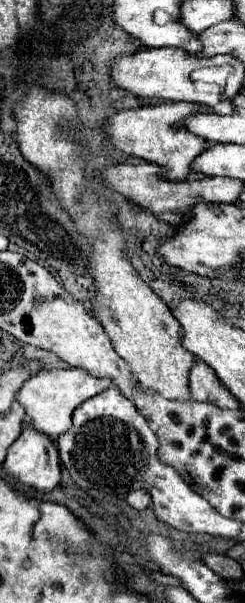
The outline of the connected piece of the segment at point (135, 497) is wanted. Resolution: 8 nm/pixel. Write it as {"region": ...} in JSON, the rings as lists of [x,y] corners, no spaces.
{"region":[[[132,491],[132,493],[128,493],[128,499],[126,501],[134,509],[146,509],[152,503],[152,497],[146,491]]]}

